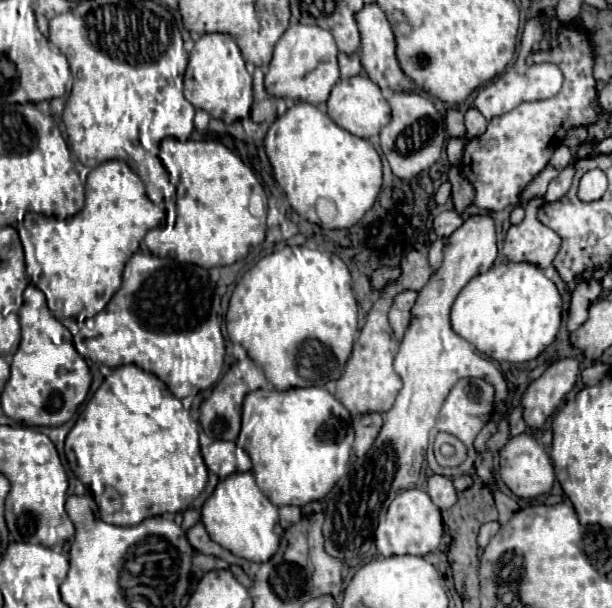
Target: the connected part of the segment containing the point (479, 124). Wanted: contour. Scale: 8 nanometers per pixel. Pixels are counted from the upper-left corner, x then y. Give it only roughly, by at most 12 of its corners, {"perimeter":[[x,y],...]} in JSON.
{"perimeter":[[478,109],[466,111],[466,137],[480,137],[486,119]]}

